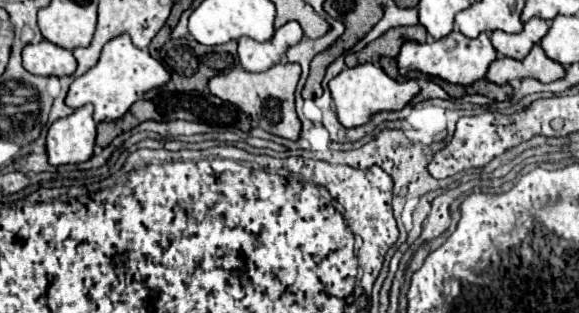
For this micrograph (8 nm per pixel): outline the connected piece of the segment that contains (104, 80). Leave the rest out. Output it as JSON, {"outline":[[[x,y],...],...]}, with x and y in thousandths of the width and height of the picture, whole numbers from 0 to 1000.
{"outline":[[[209,109],[178,147],[171,198],[154,230],[126,256],[112,332],[119,345],[140,345],[147,332],[161,332],[164,390],[195,390],[212,377],[216,358],[226,345],[226,332],[244,319],[250,294],[275,281],[292,256],[295,243],[275,192],[261,185],[257,166],[233,153],[223,109]]]}

